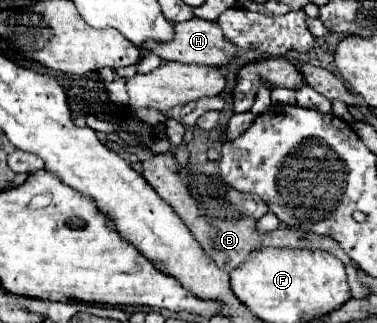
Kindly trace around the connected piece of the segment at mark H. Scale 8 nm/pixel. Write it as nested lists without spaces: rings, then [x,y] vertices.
[[[194,17],[176,23],[174,41],[168,45],[154,45],[154,53],[166,61],[228,65],[236,57],[236,47],[224,37],[218,23]]]

